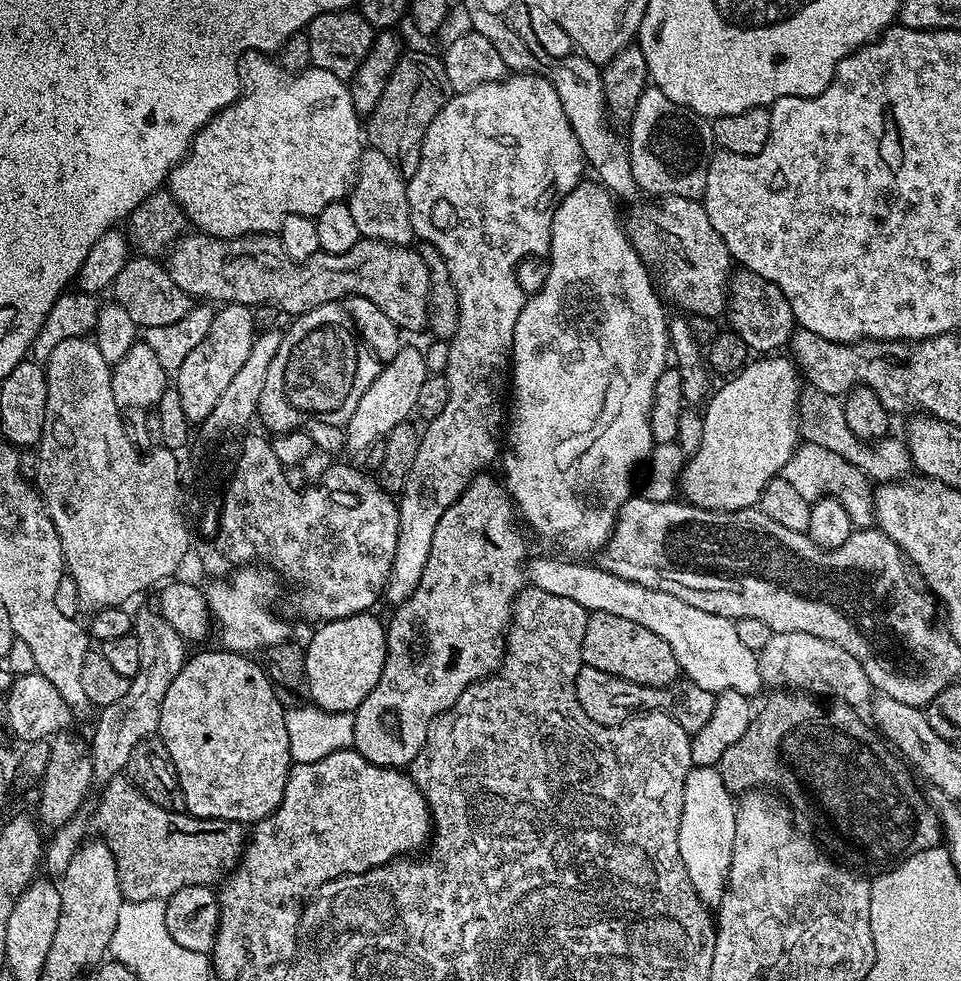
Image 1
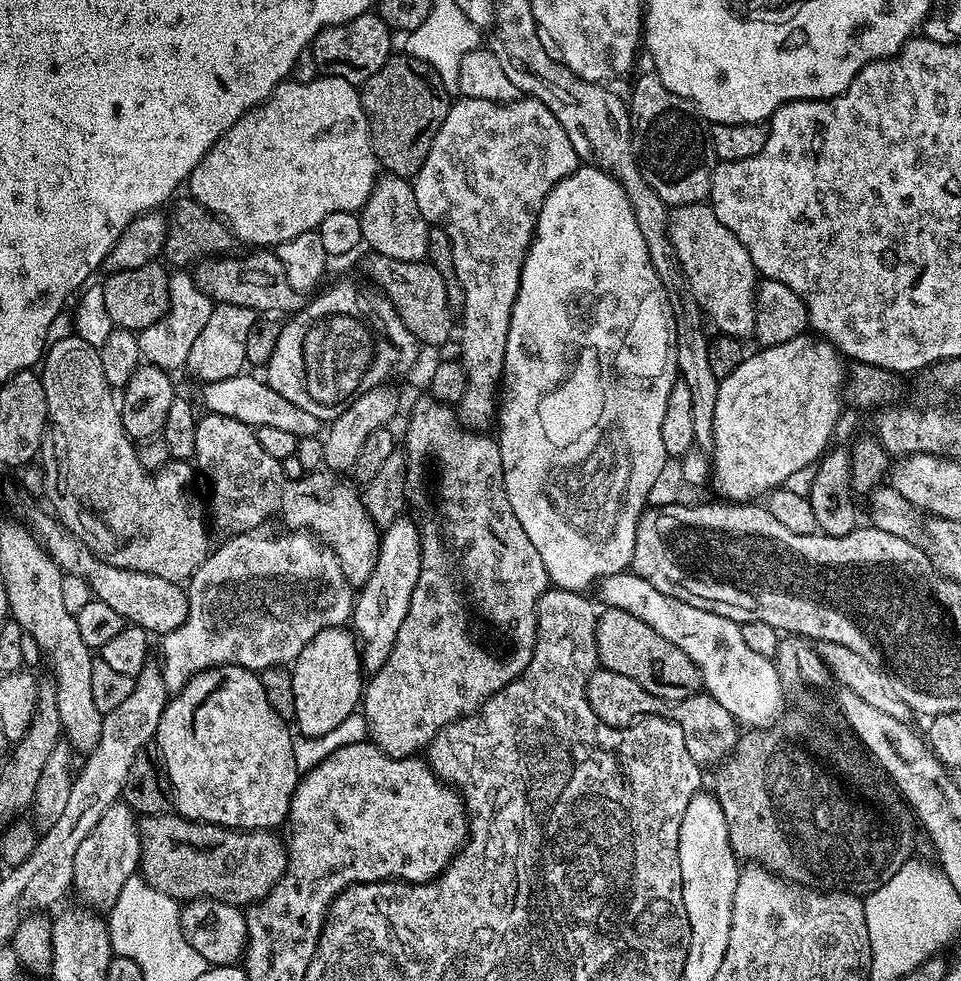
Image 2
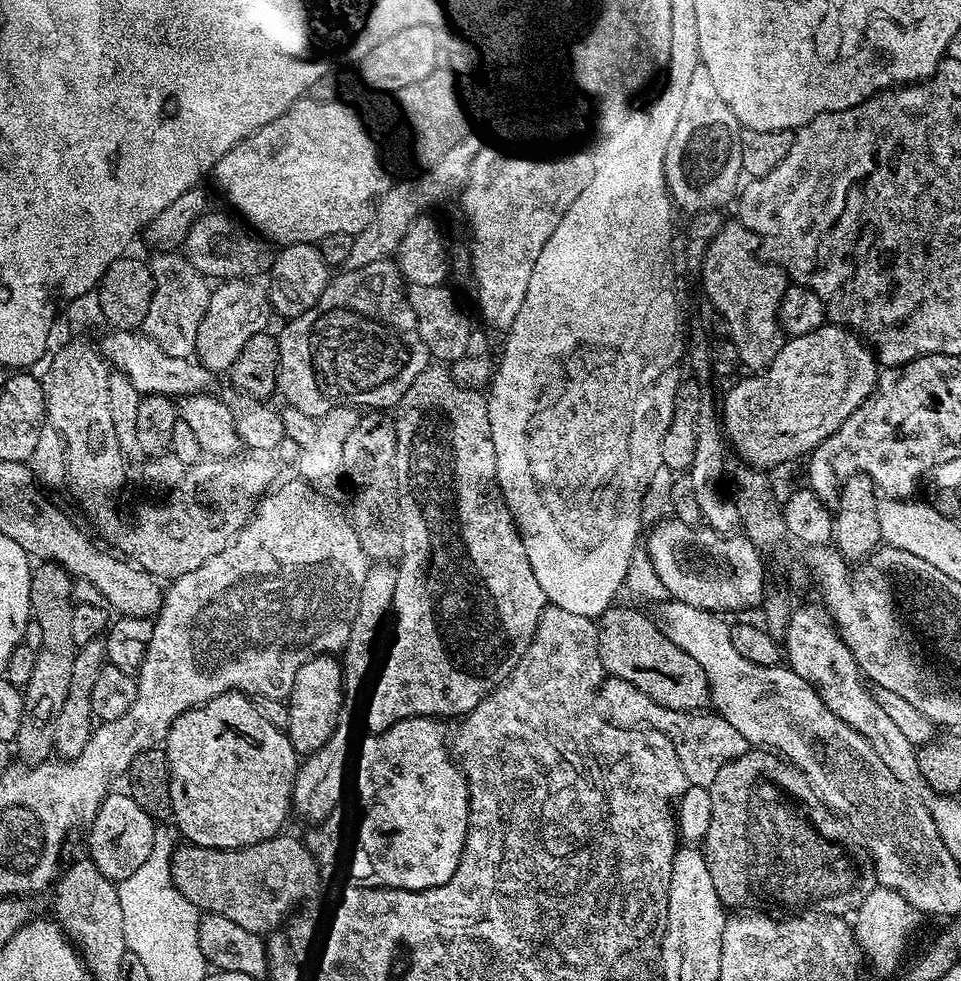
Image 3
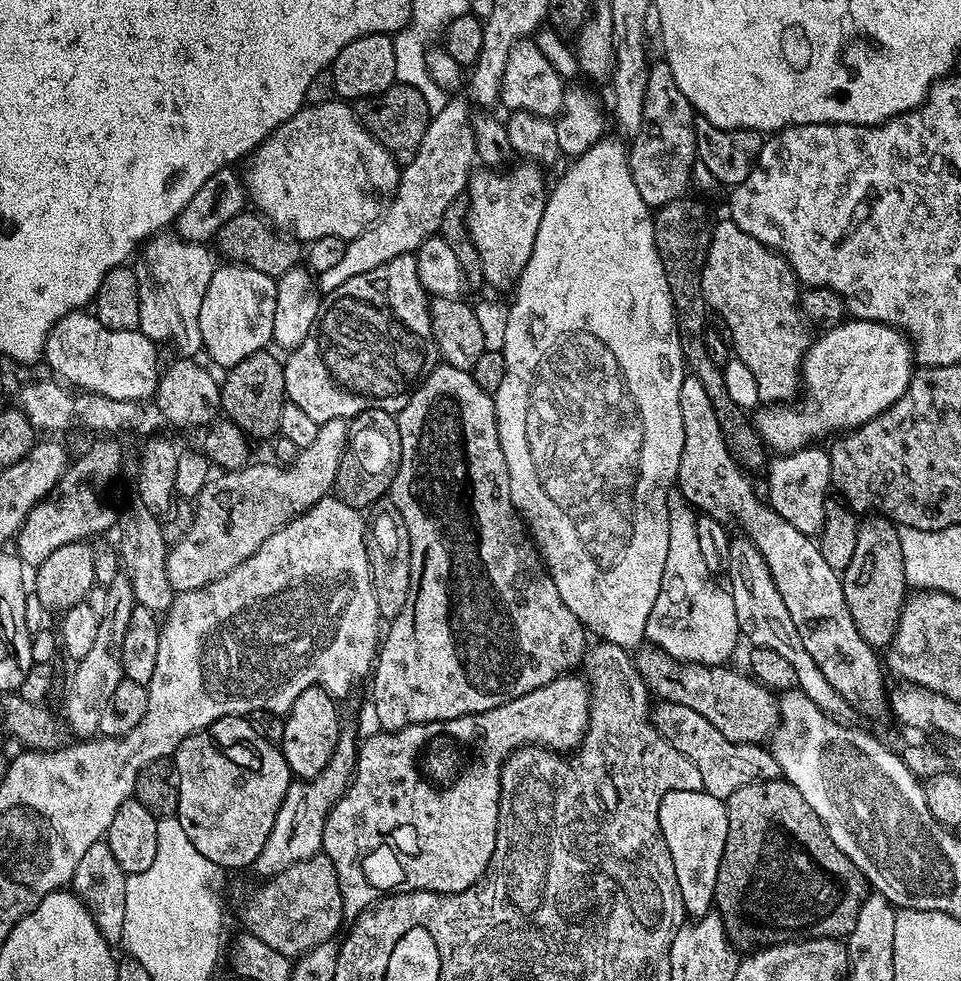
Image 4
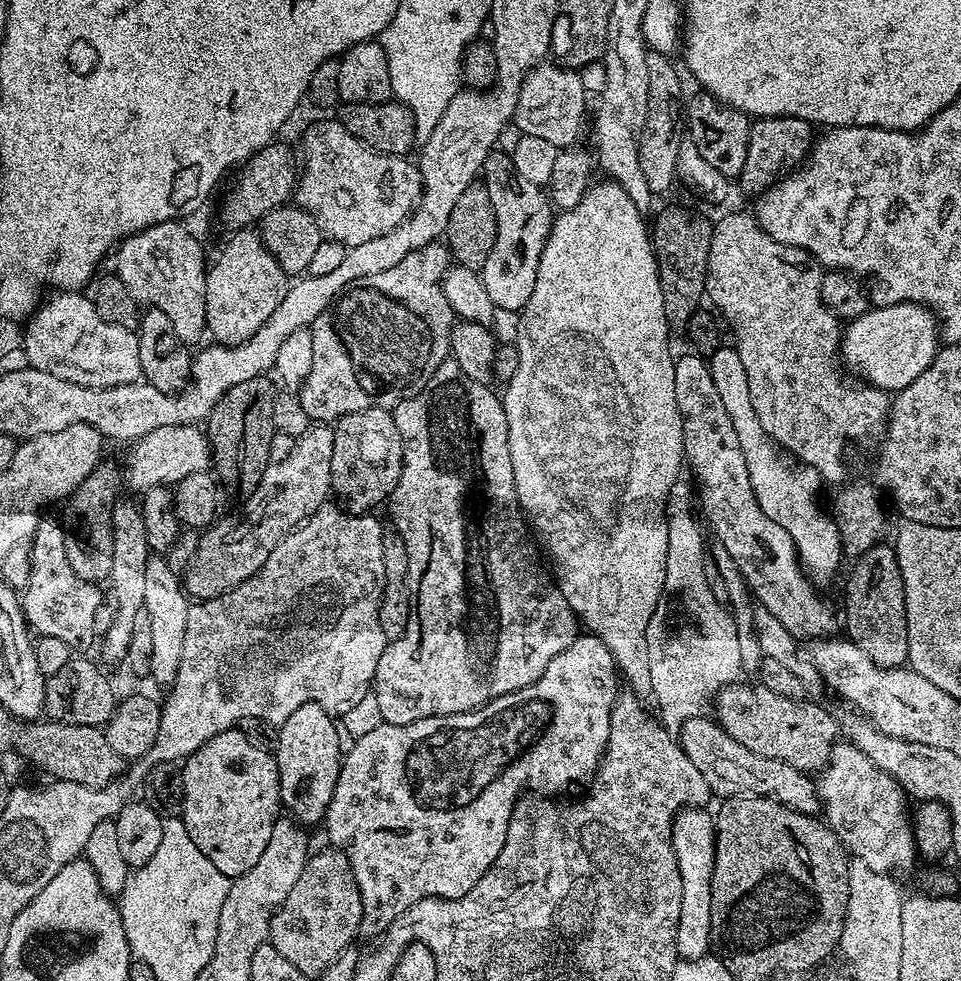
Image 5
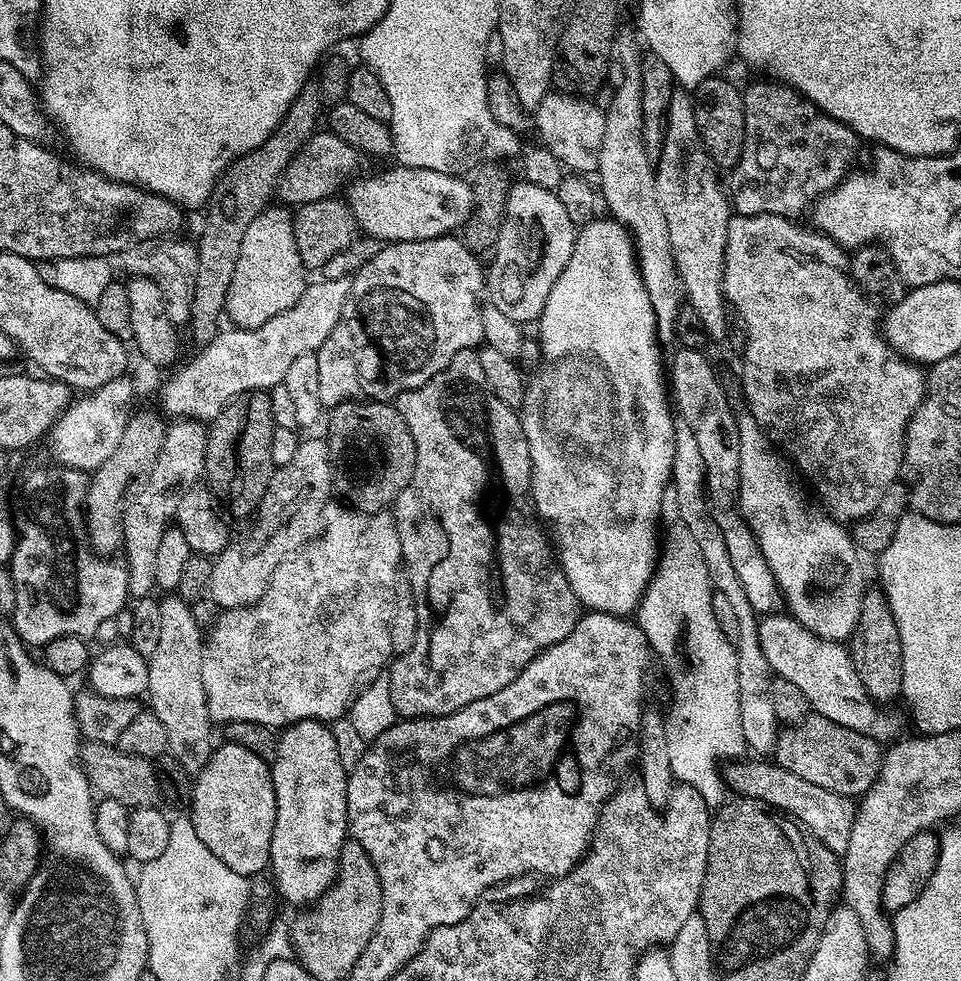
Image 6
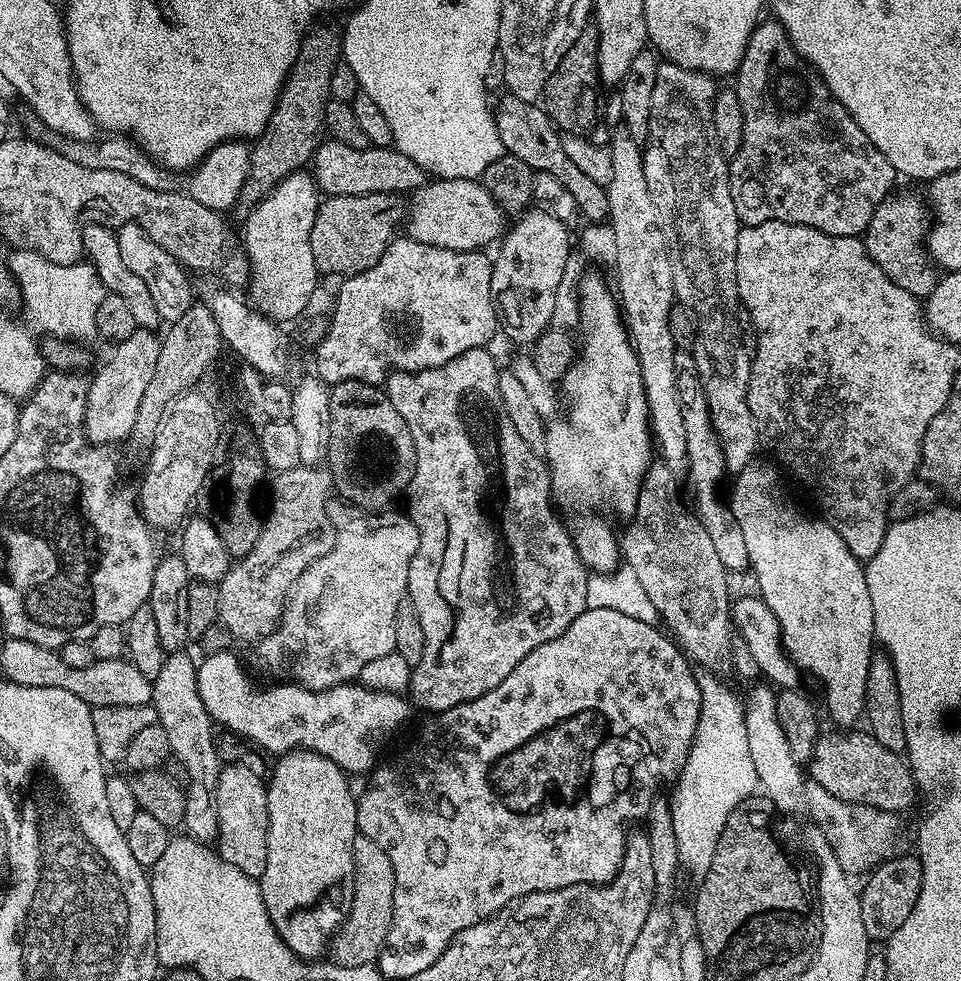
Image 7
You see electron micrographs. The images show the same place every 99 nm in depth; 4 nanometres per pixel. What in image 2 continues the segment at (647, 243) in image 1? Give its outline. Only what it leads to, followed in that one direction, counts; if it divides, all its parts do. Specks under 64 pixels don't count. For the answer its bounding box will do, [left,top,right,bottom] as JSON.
[668,203,758,338]

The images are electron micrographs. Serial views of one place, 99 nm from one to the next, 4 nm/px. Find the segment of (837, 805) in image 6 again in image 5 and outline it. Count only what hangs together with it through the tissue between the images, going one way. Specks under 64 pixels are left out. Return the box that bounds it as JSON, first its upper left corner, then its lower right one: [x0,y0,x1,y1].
[678,719,821,814]

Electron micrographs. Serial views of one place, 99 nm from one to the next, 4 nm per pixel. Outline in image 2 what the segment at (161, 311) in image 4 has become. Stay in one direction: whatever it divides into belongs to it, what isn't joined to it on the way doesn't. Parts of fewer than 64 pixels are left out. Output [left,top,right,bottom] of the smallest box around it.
[136,271,214,374]

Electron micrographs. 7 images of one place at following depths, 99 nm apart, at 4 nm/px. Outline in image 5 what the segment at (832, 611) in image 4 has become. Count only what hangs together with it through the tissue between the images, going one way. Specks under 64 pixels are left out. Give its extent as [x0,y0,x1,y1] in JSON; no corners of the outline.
[674,352,838,642]

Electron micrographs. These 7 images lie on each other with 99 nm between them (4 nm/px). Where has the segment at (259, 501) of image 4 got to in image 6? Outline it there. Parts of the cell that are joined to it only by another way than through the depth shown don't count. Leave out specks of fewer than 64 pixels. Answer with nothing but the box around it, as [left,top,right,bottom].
[208,439,332,609]

